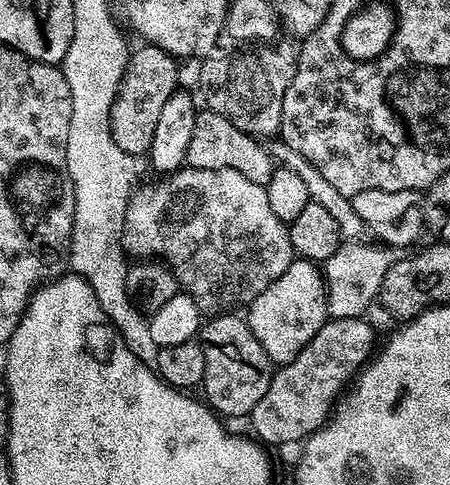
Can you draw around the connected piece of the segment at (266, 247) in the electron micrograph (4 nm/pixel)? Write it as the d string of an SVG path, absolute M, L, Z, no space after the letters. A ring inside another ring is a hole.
M181 167L175 173L161 176L156 180L160 181L146 186L145 189L137 188L128 200L124 219L124 247L127 256L132 259L159 259L167 265L176 277L177 283L180 284L181 290L194 299L201 314L219 315L225 311L235 310L237 308L235 305L247 306L258 295L262 295L262 291L266 291L266 287L270 287L270 283L274 283L274 279L278 279L278 275L282 275L282 271L286 271L286 267L290 267L294 254L288 234L288 225L282 219L278 219L278 215L274 215L274 210L270 207L270 199L266 199L263 185L252 183L238 171L230 169L200 170L191 167Z

